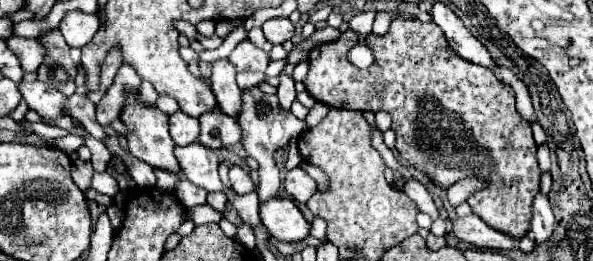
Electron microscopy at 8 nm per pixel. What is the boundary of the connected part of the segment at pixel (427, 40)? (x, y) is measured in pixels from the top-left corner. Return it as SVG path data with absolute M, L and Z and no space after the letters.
M397 17L391 21L391 27L385 35L367 35L365 45L373 51L375 59L367 69L357 69L347 59L347 53L357 39L359 37L351 29L347 29L337 41L317 45L309 51L309 73L303 79L309 95L333 109L343 107L351 111L373 113L383 109L391 113L391 129L397 135L395 147L409 165L423 171L441 189L449 189L453 183L467 177L487 181L487 187L483 191L477 191L467 199L471 207L477 207L479 203L479 211L473 213L479 215L489 227L513 239L525 237L533 217L533 199L539 193L541 171L537 167L537 145L533 141L531 125L523 121L517 113L513 89L501 83L491 69L473 65L457 57L457 53L453 53L453 49L449 47L447 37L435 23L421 23L419 19Z

